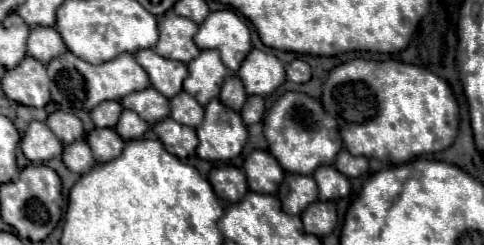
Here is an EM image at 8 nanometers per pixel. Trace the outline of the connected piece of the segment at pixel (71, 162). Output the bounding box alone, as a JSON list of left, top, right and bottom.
[62,139,96,173]

